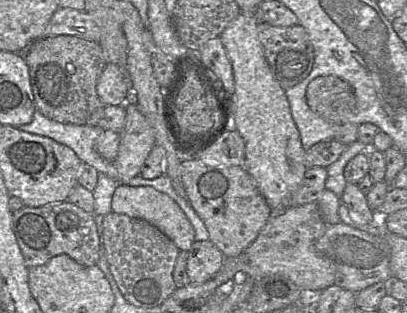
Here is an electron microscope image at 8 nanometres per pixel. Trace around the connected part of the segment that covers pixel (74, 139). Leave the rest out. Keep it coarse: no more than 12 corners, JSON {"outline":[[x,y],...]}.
{"outline":[[35,111],[18,129],[70,147],[83,164],[116,181],[113,162],[96,149],[99,126],[53,121]]}

